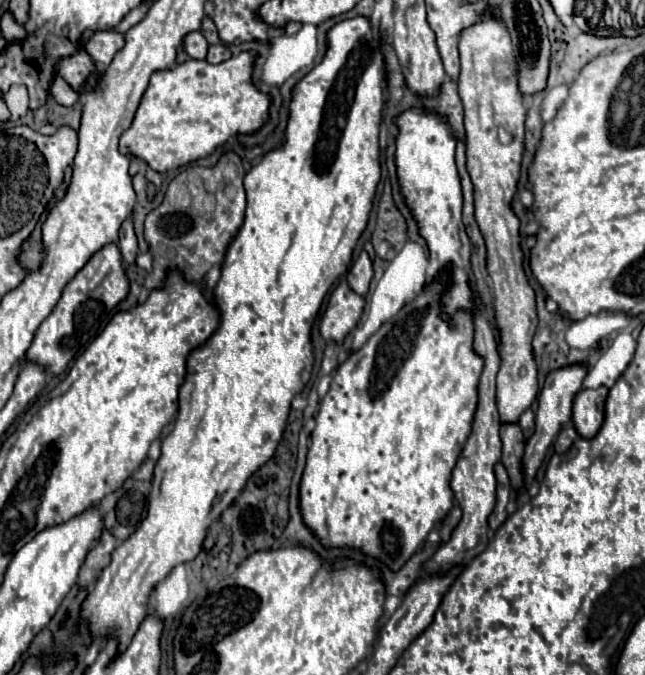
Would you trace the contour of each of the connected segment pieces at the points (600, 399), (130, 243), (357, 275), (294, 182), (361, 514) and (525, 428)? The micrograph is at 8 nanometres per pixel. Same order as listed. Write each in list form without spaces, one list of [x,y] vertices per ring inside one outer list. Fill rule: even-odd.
[[[597,387],[597,389],[581,389],[575,395],[571,421],[581,437],[591,439],[601,429],[607,393],[609,393],[607,387]]]
[[[127,219],[123,221],[121,229],[119,229],[119,249],[121,249],[121,257],[125,263],[133,263],[135,255],[137,255],[137,239],[135,239],[135,231],[133,231],[133,221]]]
[[[361,251],[361,255],[357,257],[357,261],[351,265],[349,275],[347,275],[347,283],[349,287],[359,293],[361,297],[365,297],[365,293],[369,291],[369,281],[373,277],[373,267],[369,261],[369,255],[365,251]]]
[[[359,15],[353,19],[345,19],[337,25],[333,25],[327,31],[327,51],[325,57],[321,59],[319,65],[315,65],[293,89],[291,89],[291,103],[289,103],[289,121],[287,121],[287,129],[285,129],[285,143],[269,153],[263,155],[263,159],[251,167],[245,175],[245,193],[247,193],[247,211],[245,211],[245,221],[239,229],[239,233],[235,235],[235,239],[231,241],[225,261],[223,261],[223,269],[221,269],[221,279],[215,287],[215,305],[221,311],[221,323],[217,327],[217,331],[199,347],[191,351],[191,357],[187,357],[187,377],[179,389],[179,417],[173,425],[173,431],[163,439],[161,443],[161,457],[155,465],[155,477],[153,477],[153,485],[151,485],[151,495],[149,495],[149,509],[147,509],[147,517],[141,521],[139,529],[125,539],[115,551],[113,551],[113,559],[111,565],[101,573],[95,589],[89,593],[89,597],[83,603],[83,617],[87,617],[89,629],[95,635],[105,635],[105,629],[111,627],[113,629],[113,637],[119,641],[119,649],[123,651],[127,647],[127,643],[131,641],[133,633],[139,629],[141,621],[147,615],[149,609],[149,595],[155,589],[157,581],[161,581],[175,565],[191,561],[197,557],[197,553],[201,551],[201,543],[205,539],[205,533],[209,529],[211,523],[215,523],[219,519],[219,515],[223,513],[223,509],[227,509],[235,497],[241,493],[241,489],[245,487],[247,479],[265,463],[271,459],[271,455],[275,453],[281,435],[285,431],[287,425],[287,415],[291,409],[291,399],[301,393],[301,389],[305,387],[305,383],[311,377],[311,367],[313,367],[313,347],[311,347],[311,325],[319,313],[319,307],[329,291],[329,287],[337,281],[339,275],[343,275],[349,269],[351,263],[351,255],[353,249],[361,237],[361,233],[367,227],[369,221],[369,213],[373,207],[373,197],[381,179],[381,163],[379,163],[379,127],[381,127],[381,119],[383,119],[383,87],[381,83],[385,81],[385,59],[381,53],[381,41],[373,37],[373,25],[367,17]]]
[[[425,285],[421,293],[409,301],[395,317],[385,321],[377,333],[373,333],[363,347],[353,351],[333,375],[331,387],[327,395],[321,399],[319,413],[315,417],[315,429],[311,433],[311,445],[307,453],[307,465],[301,479],[299,499],[301,499],[301,513],[307,527],[315,531],[315,535],[321,539],[327,547],[357,547],[363,553],[375,557],[379,563],[385,563],[387,567],[393,567],[395,571],[405,565],[405,561],[419,549],[419,545],[427,539],[429,531],[433,529],[435,521],[441,521],[447,511],[453,507],[453,491],[451,491],[451,471],[455,467],[455,461],[471,433],[471,421],[475,415],[477,405],[477,385],[479,375],[483,371],[483,357],[479,357],[473,351],[471,345],[471,317],[467,313],[455,313],[451,317],[451,325],[439,317],[439,285]]]
[[[527,409],[527,411],[521,415],[519,427],[521,427],[525,439],[529,439],[529,437],[535,433],[535,413],[533,413],[531,409]]]

